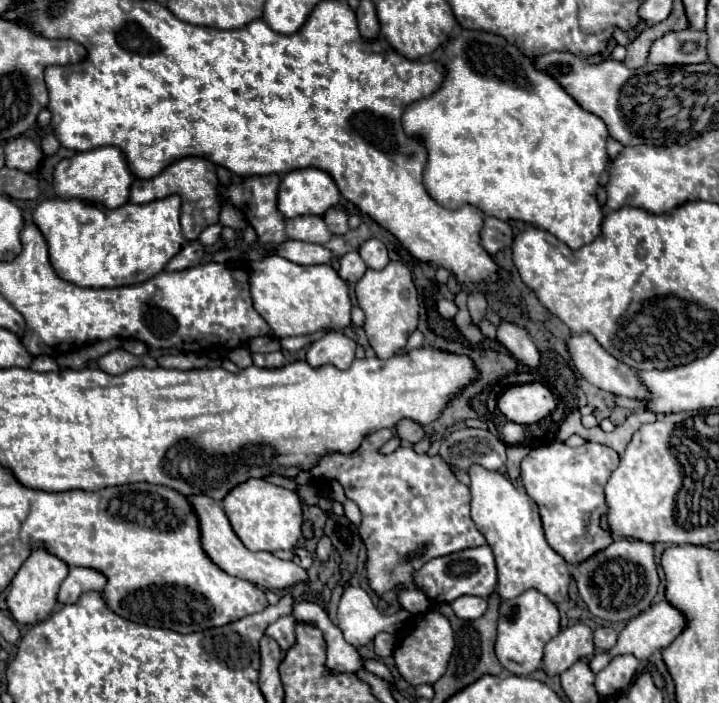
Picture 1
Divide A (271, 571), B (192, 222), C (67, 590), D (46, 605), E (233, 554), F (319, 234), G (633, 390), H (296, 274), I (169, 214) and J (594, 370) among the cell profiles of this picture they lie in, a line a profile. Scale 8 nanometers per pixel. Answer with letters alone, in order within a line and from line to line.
A E
B
C
D
F
G J
H
I

